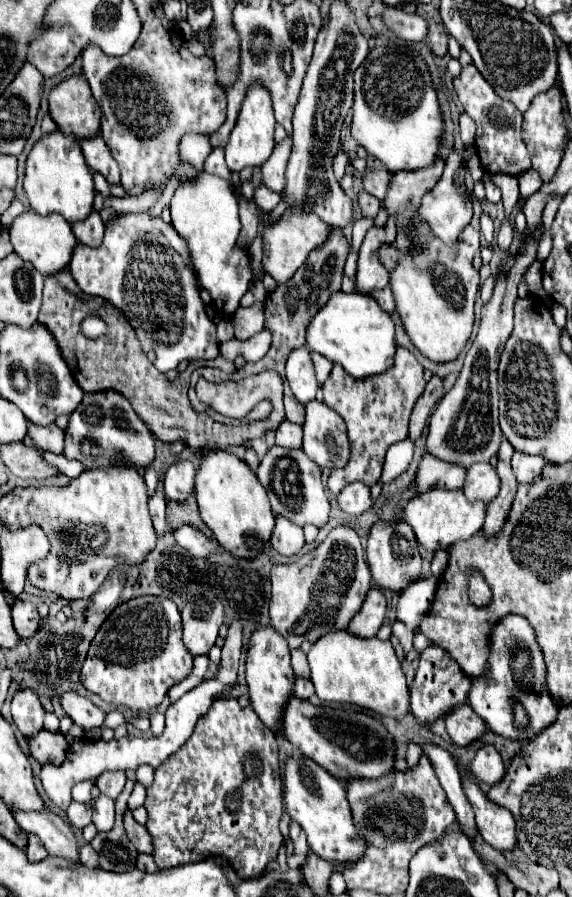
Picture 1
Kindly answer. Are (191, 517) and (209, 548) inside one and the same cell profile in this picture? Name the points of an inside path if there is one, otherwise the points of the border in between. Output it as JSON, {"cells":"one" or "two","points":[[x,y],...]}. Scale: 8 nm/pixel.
{"cells":"two","points":[[174,528],[182,527],[185,525],[193,526],[194,528],[197,528],[201,533],[207,535],[207,537],[212,536]]}

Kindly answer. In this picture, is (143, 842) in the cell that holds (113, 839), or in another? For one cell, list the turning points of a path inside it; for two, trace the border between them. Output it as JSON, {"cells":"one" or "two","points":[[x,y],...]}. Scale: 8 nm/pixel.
{"cells":"two","points":[[127,809],[123,817],[123,825],[126,834],[130,839],[130,842],[136,847],[136,850],[138,850],[139,853]]}

